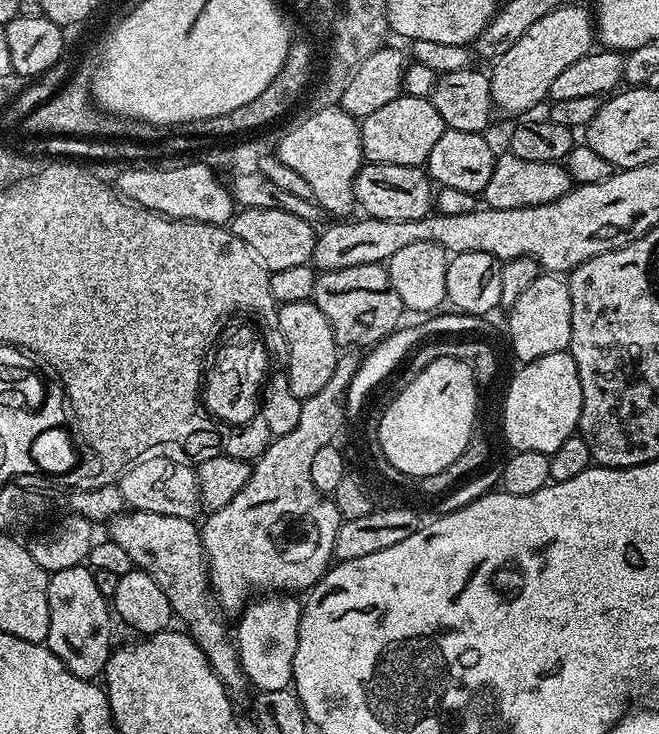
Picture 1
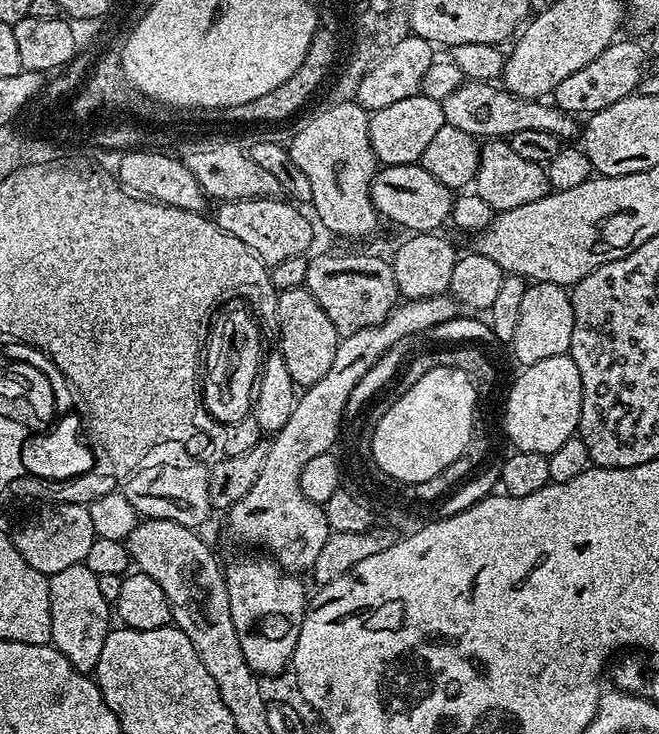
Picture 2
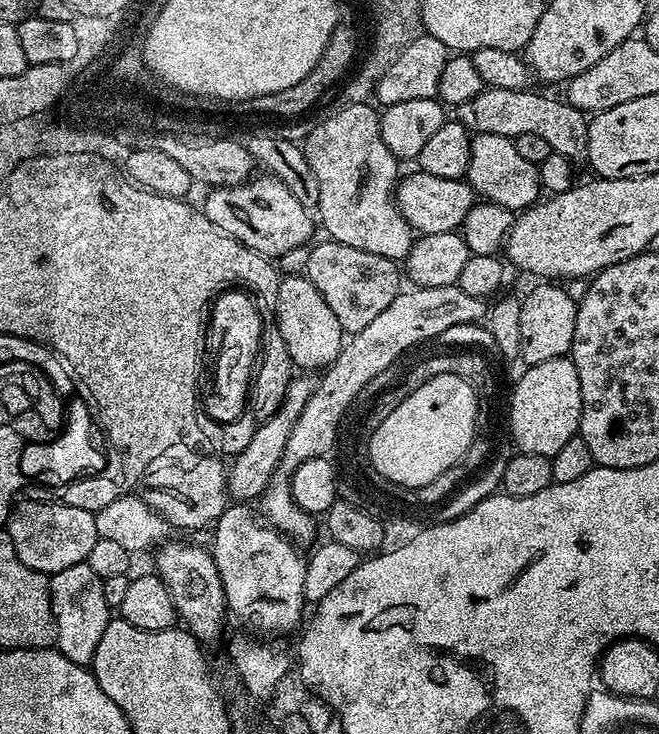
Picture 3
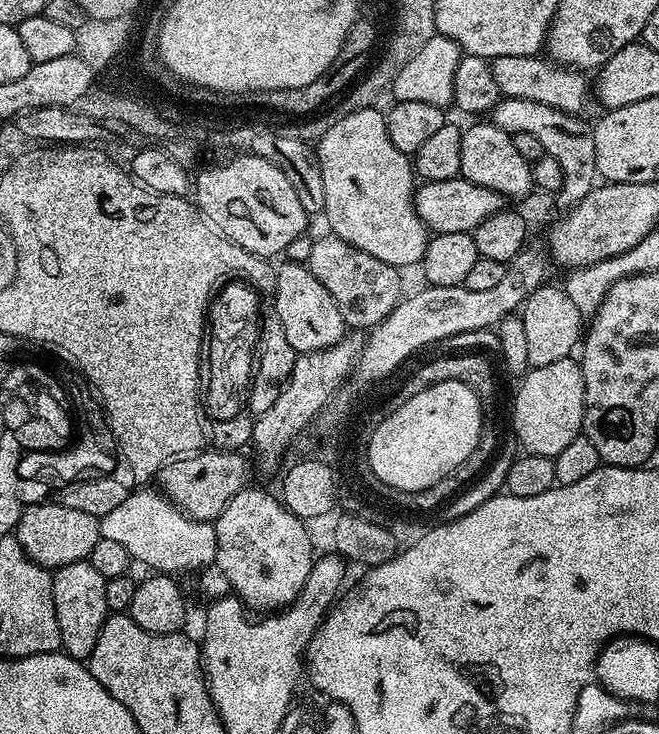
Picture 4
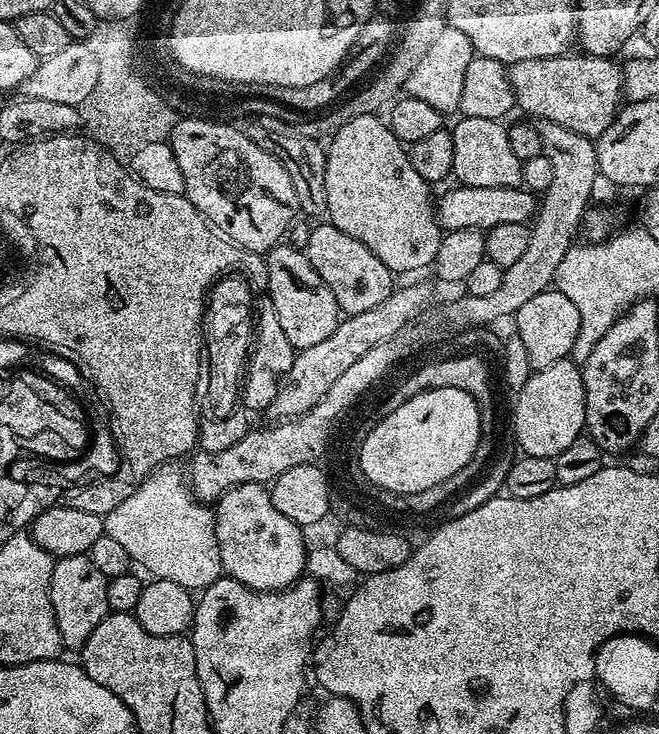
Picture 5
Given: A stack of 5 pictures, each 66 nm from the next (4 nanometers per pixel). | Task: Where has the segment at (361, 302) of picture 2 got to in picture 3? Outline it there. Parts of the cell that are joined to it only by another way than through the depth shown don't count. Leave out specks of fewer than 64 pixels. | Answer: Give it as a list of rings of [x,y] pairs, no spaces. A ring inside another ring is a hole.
[[[324,238],[321,244],[313,243],[311,250],[310,262],[306,269],[307,278],[314,282],[318,294],[326,298],[326,306],[334,310],[334,318],[338,318],[345,333],[351,334],[362,330],[362,326],[370,326],[370,322],[374,322],[374,318],[378,318],[378,314],[382,314],[382,310],[386,310],[386,306],[390,306],[390,302],[394,302],[394,298],[402,291],[402,272],[401,269],[400,272],[396,269],[399,268],[397,261],[370,254],[366,250],[354,250],[354,246],[346,246],[331,238]]]

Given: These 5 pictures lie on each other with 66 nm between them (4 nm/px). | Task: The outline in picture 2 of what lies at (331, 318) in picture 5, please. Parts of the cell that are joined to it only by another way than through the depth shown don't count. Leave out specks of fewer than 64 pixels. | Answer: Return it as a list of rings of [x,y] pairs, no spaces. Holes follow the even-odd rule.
[[[303,286],[287,288],[277,295],[276,317],[280,327],[278,350],[282,358],[286,358],[286,370],[290,370],[290,378],[297,386],[309,388],[329,372],[334,362],[334,350],[338,350],[342,338],[334,330],[334,322],[326,318],[326,310],[318,306],[316,299]]]

